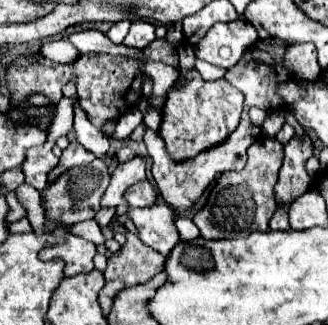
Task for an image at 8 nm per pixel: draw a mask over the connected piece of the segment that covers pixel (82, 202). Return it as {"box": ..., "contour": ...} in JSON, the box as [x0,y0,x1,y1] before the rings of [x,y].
{"box":[41,158,109,224],"contour":[[[95,158],[91,164],[65,170],[41,192],[45,218],[63,224],[77,224],[83,220],[91,220],[99,210],[99,198],[103,196],[103,190],[107,190],[107,186],[109,186],[109,172],[103,158]]]}

